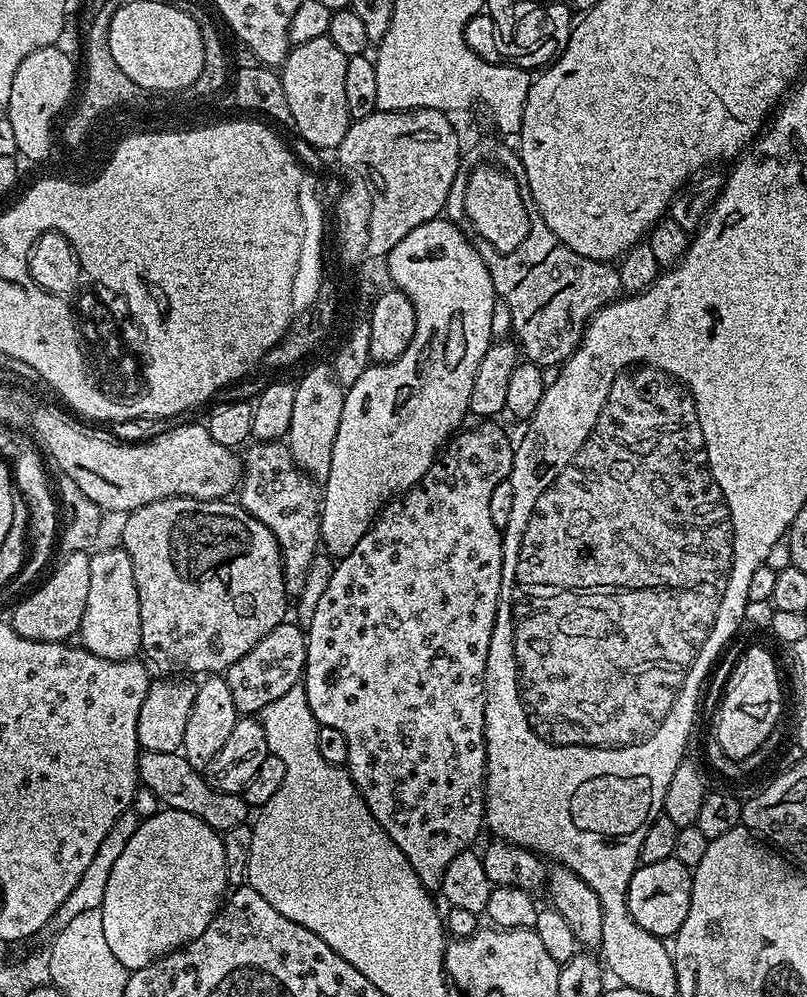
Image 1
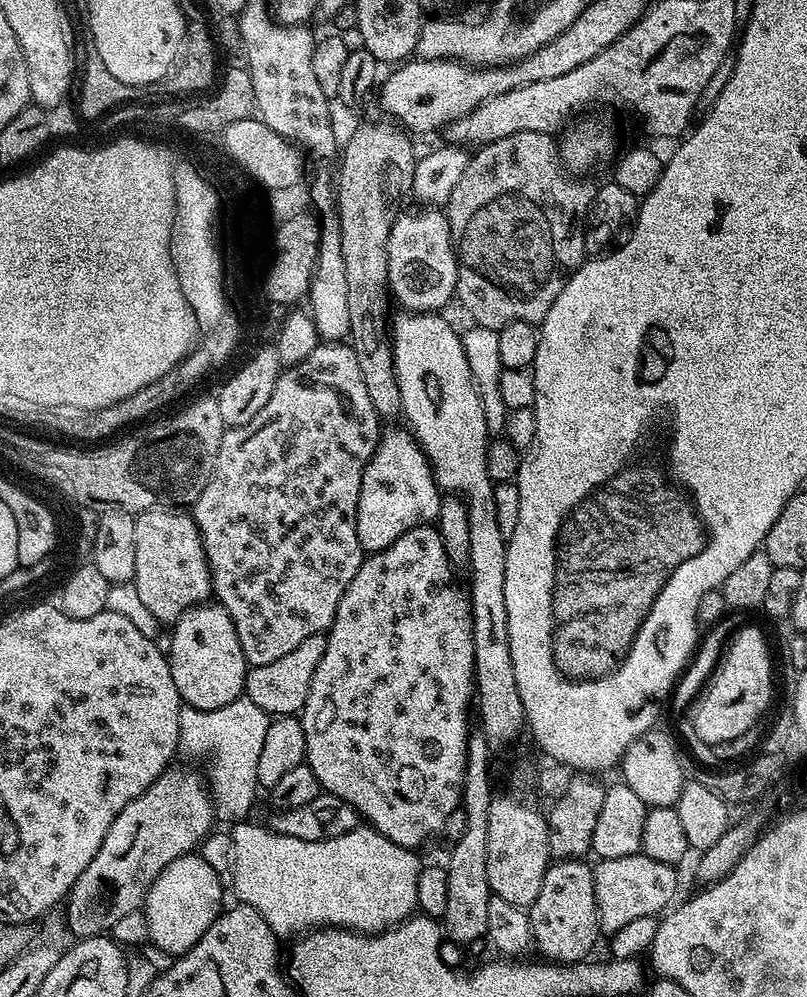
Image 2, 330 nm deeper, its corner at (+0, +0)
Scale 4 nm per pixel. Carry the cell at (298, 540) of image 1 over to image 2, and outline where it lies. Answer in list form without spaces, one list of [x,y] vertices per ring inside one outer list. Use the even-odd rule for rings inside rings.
[[[320,342],[310,354],[310,358],[285,367],[281,371],[274,394],[270,394],[266,406],[262,406],[262,410],[258,410],[258,414],[254,414],[250,422],[234,426],[222,434],[212,477],[210,482],[206,482],[206,490],[202,490],[202,494],[198,494],[196,503],[191,505],[190,515],[202,534],[215,599],[224,607],[226,614],[230,614],[230,622],[234,622],[234,630],[238,630],[238,642],[242,642],[242,654],[248,659],[249,665],[266,666],[266,662],[283,658],[301,642],[306,642],[306,638],[327,633],[328,627],[334,622],[338,602],[342,602],[346,586],[354,582],[354,574],[359,570],[360,563],[364,561],[366,555],[356,533],[356,507],[364,466],[368,462],[370,450],[375,449],[380,443],[382,435],[380,424],[382,417],[374,410],[370,394],[366,394],[366,382],[362,378],[362,370],[358,370],[358,358],[351,343]]]

